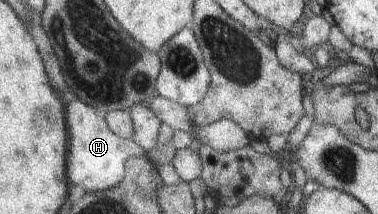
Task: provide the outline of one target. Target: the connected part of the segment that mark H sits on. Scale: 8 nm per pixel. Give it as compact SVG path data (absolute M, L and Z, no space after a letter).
M80 98L67 104L68 135L70 136L70 155L68 156L68 179L75 184L83 184L89 192L103 192L123 182L126 164L131 157L150 155L137 141L117 136L106 117Z

